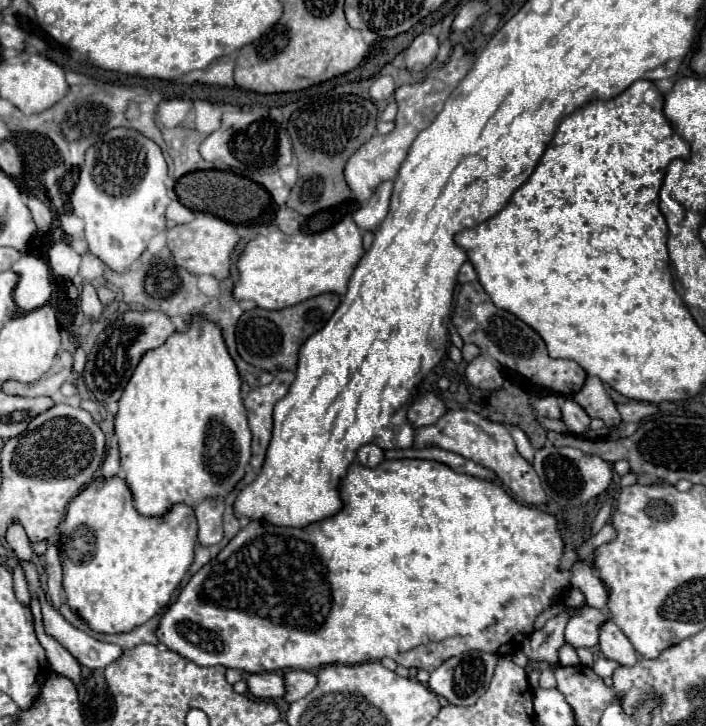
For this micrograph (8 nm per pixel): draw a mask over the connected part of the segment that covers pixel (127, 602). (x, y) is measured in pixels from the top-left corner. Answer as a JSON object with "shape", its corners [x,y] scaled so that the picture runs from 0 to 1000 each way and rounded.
{"shape":[[[171,657],[132,660],[120,676],[115,676],[95,696],[95,709],[84,729],[89,811],[95,831],[137,872],[186,869],[237,836],[245,814],[254,809],[273,775],[273,756],[279,751],[279,720],[271,696],[251,693],[231,712],[197,709],[197,704],[188,698],[186,674]]]}

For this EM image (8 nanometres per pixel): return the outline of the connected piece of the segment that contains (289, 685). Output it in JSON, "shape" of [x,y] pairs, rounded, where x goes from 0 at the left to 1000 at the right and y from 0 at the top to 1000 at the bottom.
{"shape":[[[407,924],[401,930],[401,935],[404,935],[401,963],[407,968],[415,968],[415,966],[432,960],[449,944],[449,933],[441,924]]]}

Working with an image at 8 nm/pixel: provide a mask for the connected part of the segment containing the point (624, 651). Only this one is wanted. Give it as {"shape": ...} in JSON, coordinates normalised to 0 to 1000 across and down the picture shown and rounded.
{"shape":[[[860,855],[860,858],[851,864],[848,891],[851,891],[851,899],[854,899],[860,908],[865,908],[865,910],[871,910],[871,913],[877,913],[877,916],[882,916],[882,919],[897,919],[897,916],[905,910],[905,902],[902,902],[902,897],[897,894],[894,883],[891,883],[891,880],[882,875],[882,869],[880,869],[871,858],[865,858],[865,855]]]}

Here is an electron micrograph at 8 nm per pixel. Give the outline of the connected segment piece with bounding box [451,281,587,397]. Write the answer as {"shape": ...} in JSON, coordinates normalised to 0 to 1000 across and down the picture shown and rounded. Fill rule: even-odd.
{"shape":[[[678,387],[653,393],[653,401],[647,406],[647,426],[639,439],[659,472],[673,472],[681,481],[681,489],[690,489],[695,494],[701,492],[712,506],[738,514],[758,530],[775,533],[786,541],[795,541],[797,547],[812,547],[829,528],[831,514],[814,497],[780,494],[763,459],[758,459],[746,445],[732,439],[727,431],[701,423]]]}

